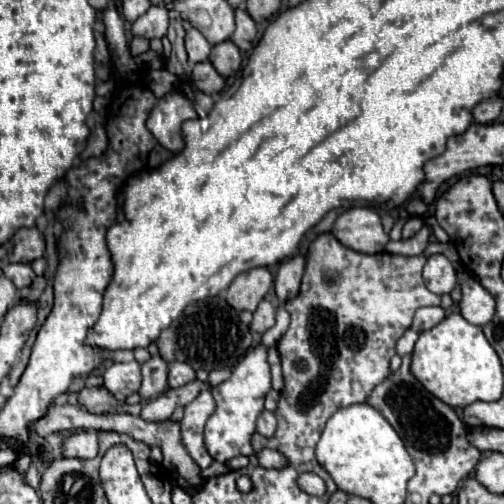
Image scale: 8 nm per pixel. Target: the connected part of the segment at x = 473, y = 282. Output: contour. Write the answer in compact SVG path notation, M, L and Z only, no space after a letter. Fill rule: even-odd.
M460 270L458 284L462 290L460 314L476 326L484 326L494 316L494 298L480 286L480 282L470 274Z

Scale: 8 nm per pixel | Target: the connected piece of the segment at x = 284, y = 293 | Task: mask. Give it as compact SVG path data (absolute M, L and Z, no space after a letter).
M294 256L280 264L280 270L274 280L276 296L280 302L286 302L286 300L298 296L302 274L304 274L304 256Z

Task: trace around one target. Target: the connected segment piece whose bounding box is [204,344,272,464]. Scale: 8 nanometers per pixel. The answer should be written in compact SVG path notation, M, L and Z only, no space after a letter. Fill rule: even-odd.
M258 344L250 350L242 362L232 370L232 376L212 388L212 396L216 400L216 410L206 422L204 442L206 450L216 462L228 464L234 456L250 456L252 454L252 436L256 432L256 420L264 412L264 398L272 390L272 376L268 364L268 348Z

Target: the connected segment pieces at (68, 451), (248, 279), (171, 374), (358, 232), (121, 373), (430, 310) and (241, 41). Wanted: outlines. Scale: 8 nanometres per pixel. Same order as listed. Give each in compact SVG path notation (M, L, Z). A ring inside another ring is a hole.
M80 432L72 434L64 442L64 456L70 458L94 458L98 454L98 436L92 432Z
M252 268L236 276L236 280L228 288L226 300L238 312L240 310L254 312L258 302L270 290L270 286L272 286L272 274L266 268Z
M184 362L170 364L170 370L168 370L168 386L170 388L180 388L180 386L194 382L194 380L196 380L196 374L188 364L184 364Z
M352 208L338 216L332 234L356 252L376 254L384 252L388 244L388 234L380 224L380 216L370 208Z
M136 360L122 362L122 364L112 364L104 372L104 386L120 402L124 402L130 394L138 392L140 382L142 382L142 374L140 374L140 364Z
M428 306L428 308L420 308L416 314L414 314L414 322L412 322L412 330L414 332L426 332L430 328L434 328L438 322L442 322L446 316L446 312L438 306Z
M236 8L236 30L230 36L230 40L240 48L240 50L250 50L256 40L256 24L250 18L250 14L244 8Z

